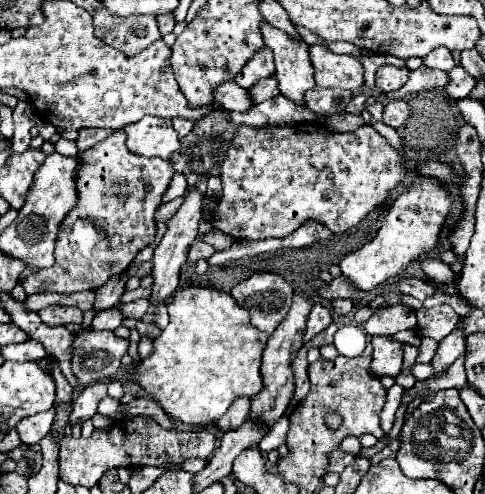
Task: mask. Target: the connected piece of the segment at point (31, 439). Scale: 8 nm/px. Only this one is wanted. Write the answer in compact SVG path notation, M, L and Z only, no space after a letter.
M47 410L35 416L27 416L23 420L19 420L17 424L17 432L23 440L23 444L39 444L51 430L51 424L55 420L55 410Z

